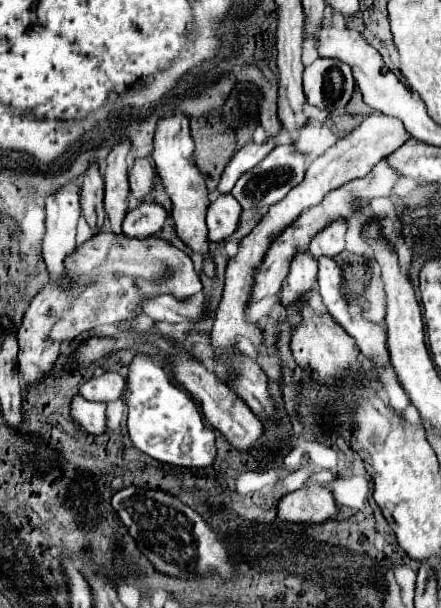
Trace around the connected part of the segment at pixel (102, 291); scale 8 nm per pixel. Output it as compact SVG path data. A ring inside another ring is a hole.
M98 232L86 242L78 244L76 250L64 260L64 272L58 280L50 280L30 302L24 320L18 328L18 366L22 374L24 388L36 386L42 376L50 374L58 360L60 360L60 346L68 340L74 340L82 332L96 328L98 324L116 324L116 322L130 322L132 318L142 314L142 300L154 298L162 294L174 294L178 298L194 296L202 290L200 278L194 270L190 256L182 250L172 246L168 240L152 236L152 238L128 238L126 234L112 234L112 232ZM68 280L68 288L62 282Z

